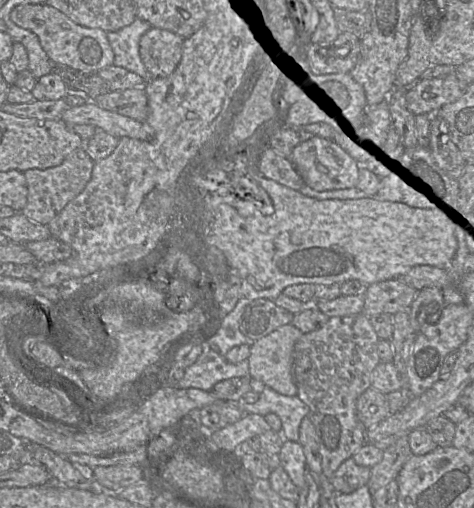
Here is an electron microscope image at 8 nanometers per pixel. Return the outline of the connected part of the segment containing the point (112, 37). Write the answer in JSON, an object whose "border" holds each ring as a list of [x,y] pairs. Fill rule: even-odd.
{"border":[[[135,20],[117,31],[106,32],[110,47],[114,53],[113,65],[123,67],[149,79],[147,70],[140,58],[139,41],[142,35],[152,26],[145,20]]]}

